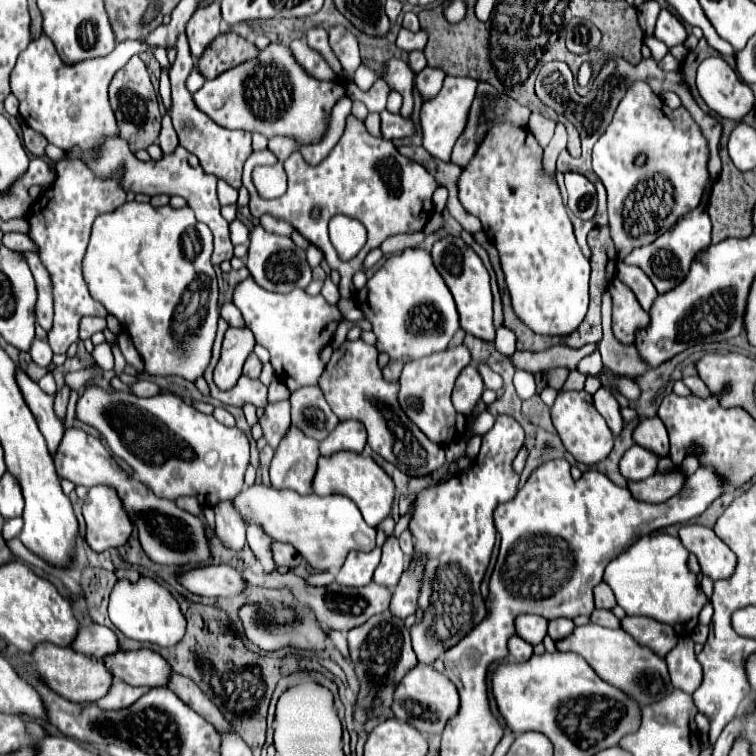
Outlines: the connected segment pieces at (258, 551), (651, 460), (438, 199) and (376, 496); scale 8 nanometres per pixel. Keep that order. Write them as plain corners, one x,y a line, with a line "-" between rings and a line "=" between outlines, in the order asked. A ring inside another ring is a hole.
247,526
247,544
251,546
259,564
263,566
263,572
277,570
277,564
271,558
273,556
273,552
271,552
273,540
269,538
269,534
265,534
265,530
261,530
261,526
=
635,444
633,448
629,448
623,454
623,458
619,462
619,472
623,474
623,478
627,478
631,482
639,482
639,480
649,478
655,472
657,460
659,458
655,454
651,454
649,450
=
439,187
433,194
432,201
434,212
442,212
445,208
448,198
448,190
445,187
=
339,452
329,458
319,458
319,468
313,480
313,492
319,496
327,494
341,494
351,498
357,508
361,510
365,522
369,526
379,526
389,514
395,500
395,484
393,480
383,472
381,466
375,464
371,456
365,454
353,454
353,452

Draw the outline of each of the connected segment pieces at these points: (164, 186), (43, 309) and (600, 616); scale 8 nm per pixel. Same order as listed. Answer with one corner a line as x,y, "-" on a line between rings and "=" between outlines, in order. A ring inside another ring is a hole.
113,136
113,138
105,138
101,142
101,146
97,148
97,152
93,150
71,150
65,154
65,160
81,160
85,162
89,168
93,168
93,172
97,174
97,178
117,178
119,186
125,192
133,192
133,194
147,194
147,196
157,196
157,194
167,194
167,196
181,196
187,200
189,208
195,212
195,216
199,218
199,222
205,222
213,236
215,236
215,250
213,250
213,264
221,264
223,260
231,260
233,258
233,244
229,238
229,222
221,216
221,206
217,200
217,178
207,174
205,170
201,170
199,160
187,152
185,148
177,148
173,154
165,154
163,160
148,161
139,160
129,144
121,138
121,136
=
25,252
25,258
29,262
29,268
35,276
37,289
37,322
41,328
49,332
49,326
53,326
53,284
51,284
50,275
45,272
45,266
41,264
39,256
33,252
=
595,610
591,614
591,622
593,624
599,624
599,626
605,626
605,628
621,628
621,620
611,612
611,610

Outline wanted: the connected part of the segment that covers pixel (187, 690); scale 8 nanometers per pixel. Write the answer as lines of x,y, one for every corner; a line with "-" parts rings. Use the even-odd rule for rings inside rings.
173,674
171,682
169,682
169,690
173,690
187,706
191,706
199,716
203,716
207,722
211,722
217,732
221,730
229,730
229,734
237,734
229,722
225,722
225,716
217,710
217,706
201,692
201,688
197,688
195,682
191,682
191,678
185,678
181,674

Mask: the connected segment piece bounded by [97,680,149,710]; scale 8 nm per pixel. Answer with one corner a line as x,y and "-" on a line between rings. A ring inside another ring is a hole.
115,680
111,684
111,690
107,696
103,696
101,700
97,700
97,706
101,706
103,710
121,710
121,708
127,708
131,706
137,698
141,698
149,688
135,688
135,686
129,686
121,680

